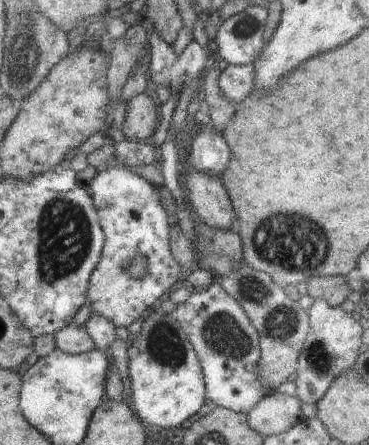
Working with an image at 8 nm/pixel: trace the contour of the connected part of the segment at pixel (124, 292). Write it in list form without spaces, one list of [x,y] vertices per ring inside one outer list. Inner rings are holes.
[[[115,165],[101,173],[96,173],[86,188],[96,206],[97,216],[106,236],[101,258],[90,276],[90,288],[86,294],[86,300],[91,302],[91,315],[104,316],[114,324],[115,328],[116,326],[128,327],[168,297],[171,286],[179,280],[180,264],[173,258],[170,251],[174,220],[161,202],[156,187],[137,174],[131,167]],[[141,256],[146,260],[146,265],[142,275],[134,277],[128,268]]]

